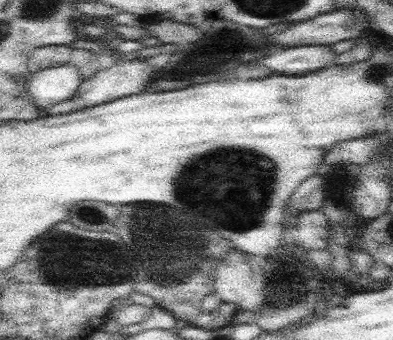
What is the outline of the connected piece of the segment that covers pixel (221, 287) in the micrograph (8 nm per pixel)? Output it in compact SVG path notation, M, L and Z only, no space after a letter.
M233 249L218 264L214 287L222 302L236 303L240 311L258 312L266 301L263 264L252 255Z

